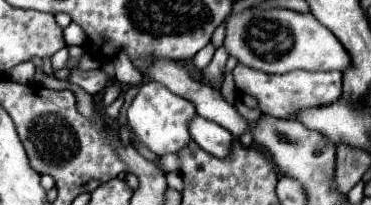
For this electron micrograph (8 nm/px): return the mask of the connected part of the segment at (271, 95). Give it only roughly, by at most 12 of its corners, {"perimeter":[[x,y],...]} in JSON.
{"perimeter":[[245,65],[235,85],[273,117],[341,97],[341,71],[265,75]]}

